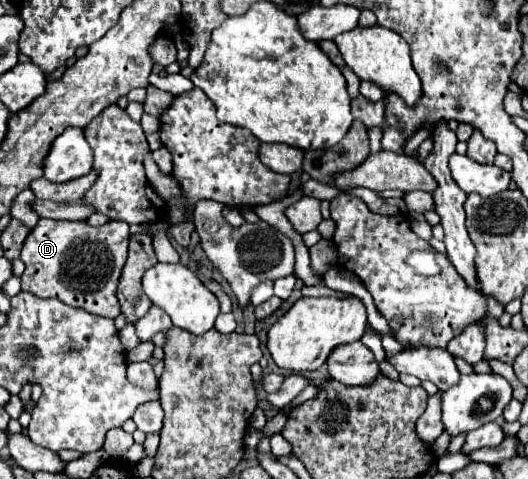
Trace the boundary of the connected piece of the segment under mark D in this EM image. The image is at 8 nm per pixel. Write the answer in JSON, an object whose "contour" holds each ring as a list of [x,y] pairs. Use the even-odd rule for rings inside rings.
{"contour":[[[41,218],[21,246],[19,258],[25,264],[21,290],[41,298],[57,298],[73,308],[83,308],[103,318],[117,318],[121,310],[115,290],[127,260],[127,244],[129,224],[121,220],[89,226],[87,222]]]}

